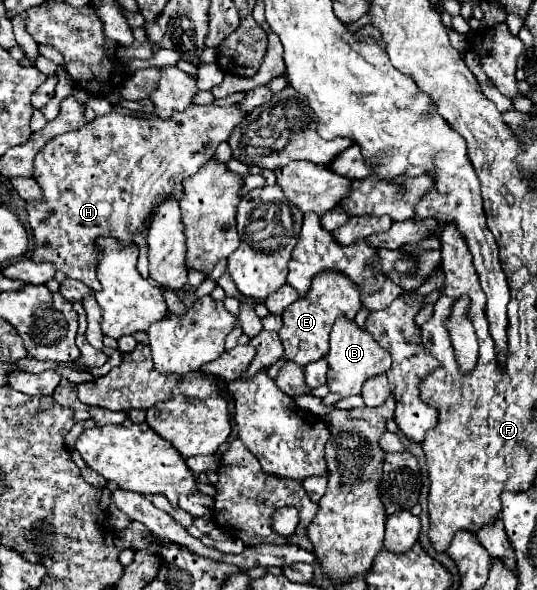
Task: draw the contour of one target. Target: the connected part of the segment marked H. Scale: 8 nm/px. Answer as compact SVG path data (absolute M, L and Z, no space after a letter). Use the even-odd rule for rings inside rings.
M215 104L191 106L191 110L183 110L171 120L161 120L159 116L139 118L111 112L87 122L83 128L73 130L71 134L53 138L35 156L35 180L43 188L43 200L27 202L29 226L33 228L33 234L37 238L37 248L31 258L35 262L51 262L67 278L79 280L93 292L97 292L99 280L95 276L95 240L99 236L113 236L123 244L131 244L131 234L137 232L143 222L149 222L149 214L155 202L159 202L159 194L175 194L175 198L181 198L181 182L187 176L195 174L207 160L211 160L217 146L225 142L247 116L249 112L245 112L239 104L227 108Z

